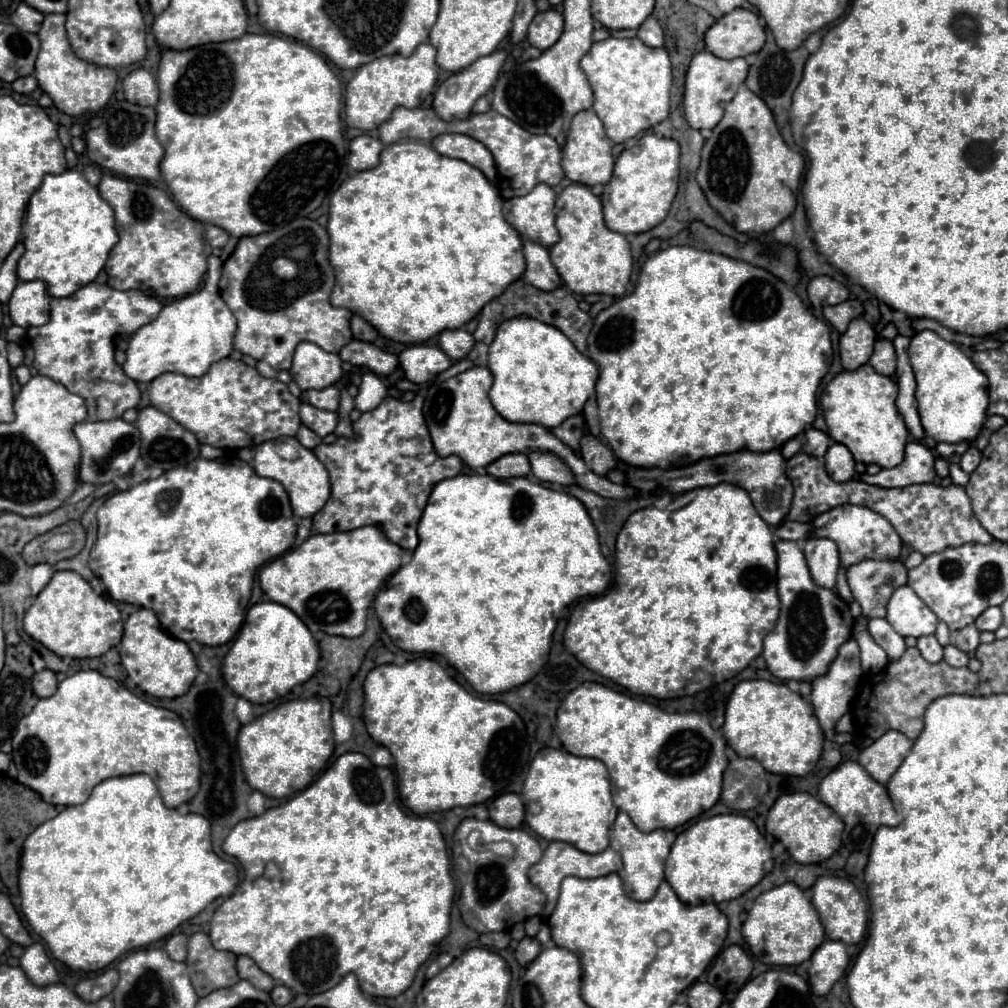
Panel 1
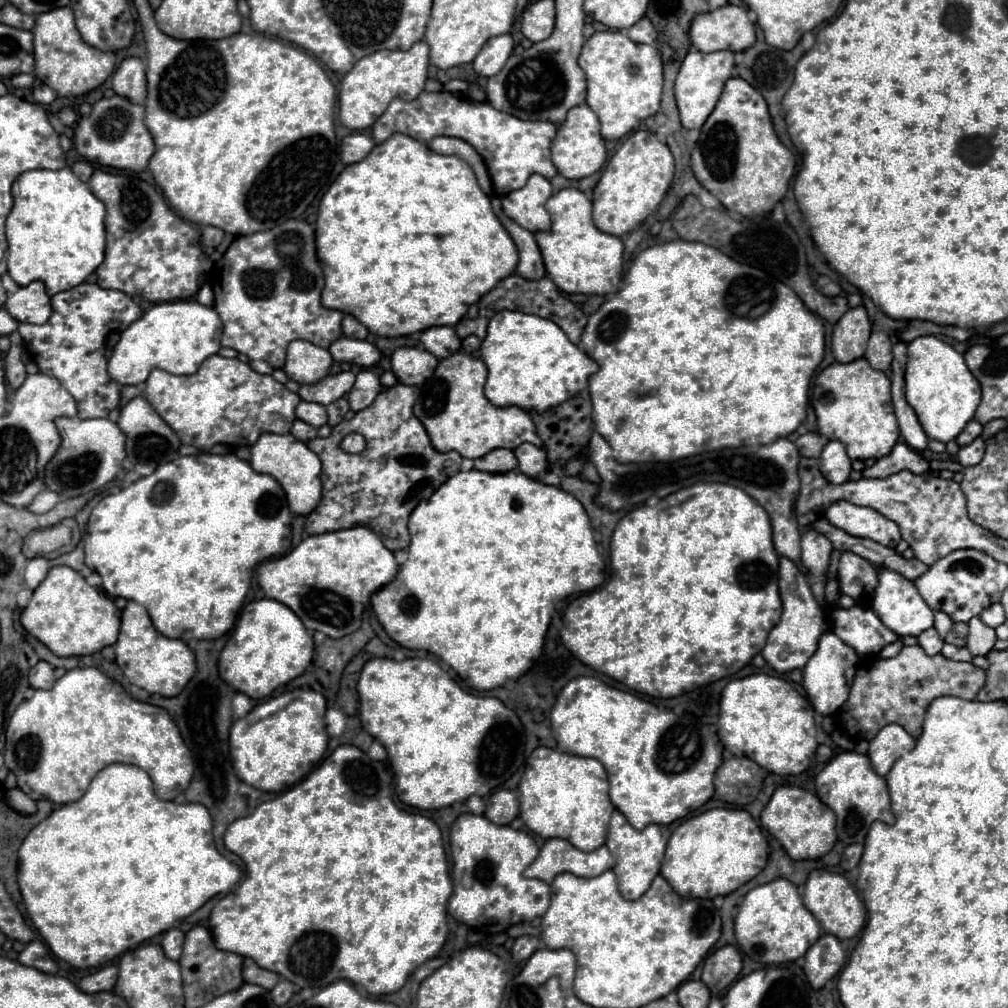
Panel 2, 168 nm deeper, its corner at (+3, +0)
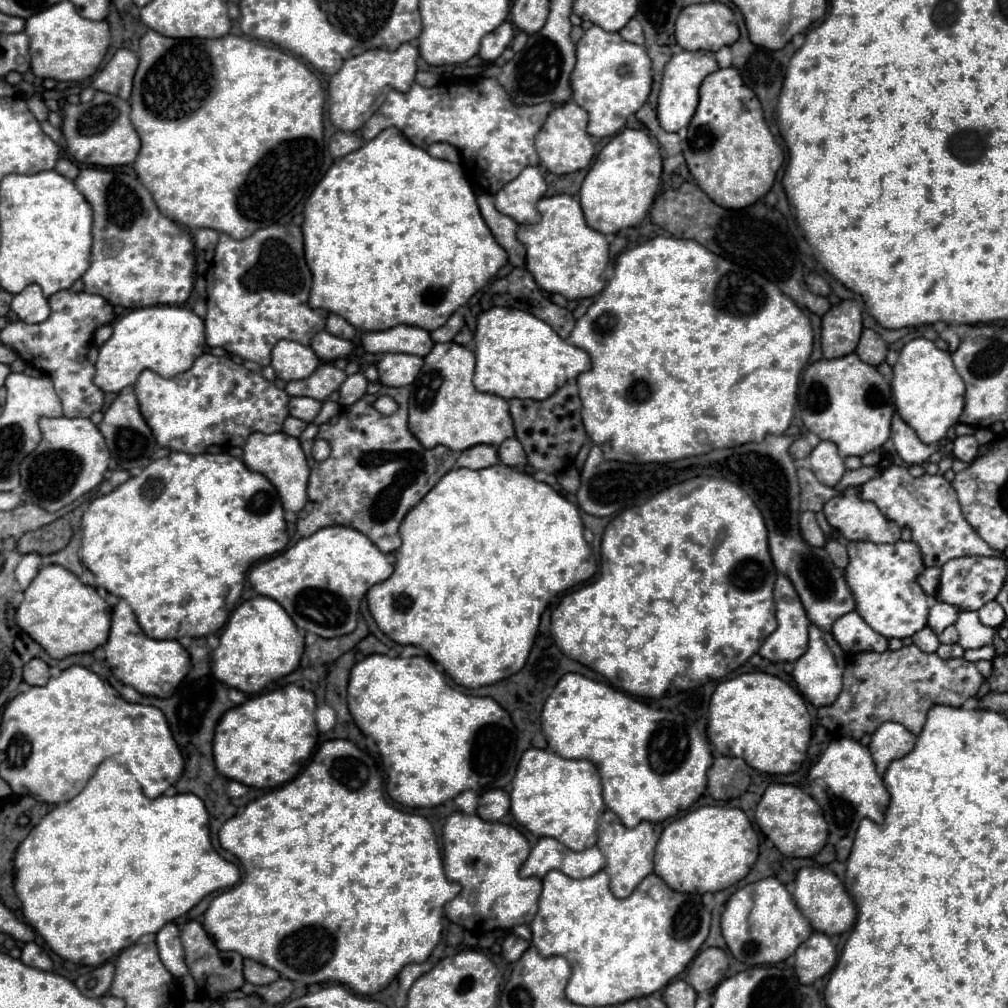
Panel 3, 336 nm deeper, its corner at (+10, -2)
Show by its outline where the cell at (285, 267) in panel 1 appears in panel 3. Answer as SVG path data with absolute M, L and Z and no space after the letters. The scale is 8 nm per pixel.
M272 224L256 230L250 238L234 240L228 234L220 234L220 242L214 254L212 266L212 290L208 294L208 314L206 324L206 344L220 346L242 360L252 360L260 366L270 366L272 348L278 340L294 340L304 346L310 344L314 334L326 328L326 310L312 310L308 306L308 294L312 286L312 274L304 260L302 230L296 224Z

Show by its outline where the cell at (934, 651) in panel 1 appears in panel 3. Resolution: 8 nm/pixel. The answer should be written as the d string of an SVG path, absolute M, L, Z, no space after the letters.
M922 628L918 634L912 636L912 640L922 652L936 652L936 648L940 646L938 636L930 628Z

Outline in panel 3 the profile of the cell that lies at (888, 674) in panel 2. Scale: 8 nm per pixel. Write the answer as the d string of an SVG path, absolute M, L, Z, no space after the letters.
M914 644L896 652L860 652L854 654L852 662L846 666L844 688L838 700L818 708L818 720L830 732L852 740L872 734L882 722L898 722L918 736L930 706L962 706L968 698L978 694L982 684L984 676L976 670L976 664L964 658L942 660L938 654L926 654Z

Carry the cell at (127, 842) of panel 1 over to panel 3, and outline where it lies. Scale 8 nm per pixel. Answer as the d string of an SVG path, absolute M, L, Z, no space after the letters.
M104 760L86 788L66 804L48 812L16 850L14 890L30 924L64 960L100 966L144 934L156 934L168 922L194 908L204 896L232 888L240 872L210 844L208 812L194 794L160 796L150 800L130 772L114 760Z

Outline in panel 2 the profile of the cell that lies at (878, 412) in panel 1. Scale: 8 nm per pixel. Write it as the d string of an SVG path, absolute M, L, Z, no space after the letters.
M865 358L853 360L849 364L835 362L825 370L821 370L811 390L811 406L817 416L819 434L827 436L829 440L843 442L851 460L867 460L867 458L879 460L881 456L887 456L893 444L899 440L899 426L891 404L891 380L881 370L873 370Z

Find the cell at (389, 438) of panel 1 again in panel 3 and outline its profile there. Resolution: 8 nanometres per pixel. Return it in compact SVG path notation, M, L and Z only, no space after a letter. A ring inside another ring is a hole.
M382 386L376 394L366 394L352 404L348 412L340 414L338 424L322 424L316 438L330 442L332 452L328 460L316 462L310 454L312 442L302 442L310 464L308 504L298 512L296 522L296 530L302 538L320 528L338 524L362 530L362 534L366 534L384 554L400 548L402 540L398 538L398 528L402 518L456 464L456 452L446 446L426 450L408 430L408 400L408 388L394 390ZM380 396L392 396L398 402L398 410L392 416L374 412L372 402ZM366 414L372 414L370 420L364 418Z

